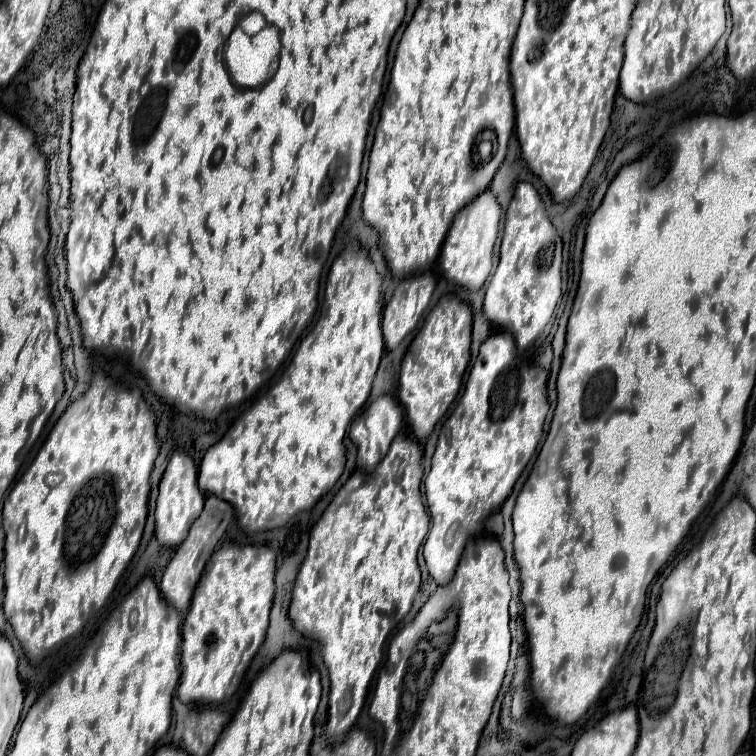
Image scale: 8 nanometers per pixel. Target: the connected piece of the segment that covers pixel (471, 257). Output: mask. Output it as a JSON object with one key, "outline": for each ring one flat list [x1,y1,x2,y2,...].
{"outline":[[485,190,479,198,475,198,471,204,467,204,453,220,453,226,445,238,443,250,441,250,441,272,451,282,465,286,469,290,479,290,489,272,493,262,493,244,497,240,499,232,499,218,501,208,493,196,491,190]]}

